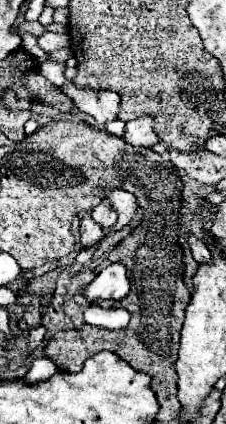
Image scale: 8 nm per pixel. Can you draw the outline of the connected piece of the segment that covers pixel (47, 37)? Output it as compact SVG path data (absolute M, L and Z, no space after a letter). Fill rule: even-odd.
M45 32L41 38L39 38L39 48L43 48L45 52L53 52L53 50L59 50L61 46L70 46L69 34L60 34L54 32Z

